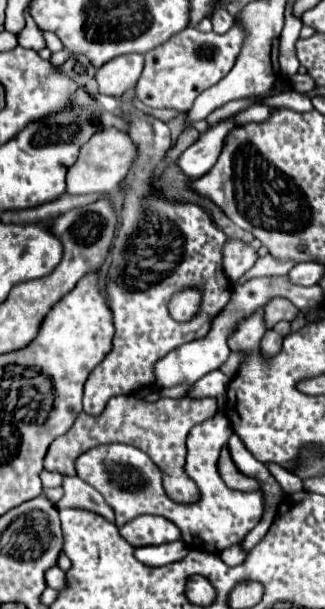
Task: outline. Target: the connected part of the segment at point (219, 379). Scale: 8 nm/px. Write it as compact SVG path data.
M214 370L201 378L193 385L193 399L201 397L219 397L227 391L229 377L224 375L220 370Z

